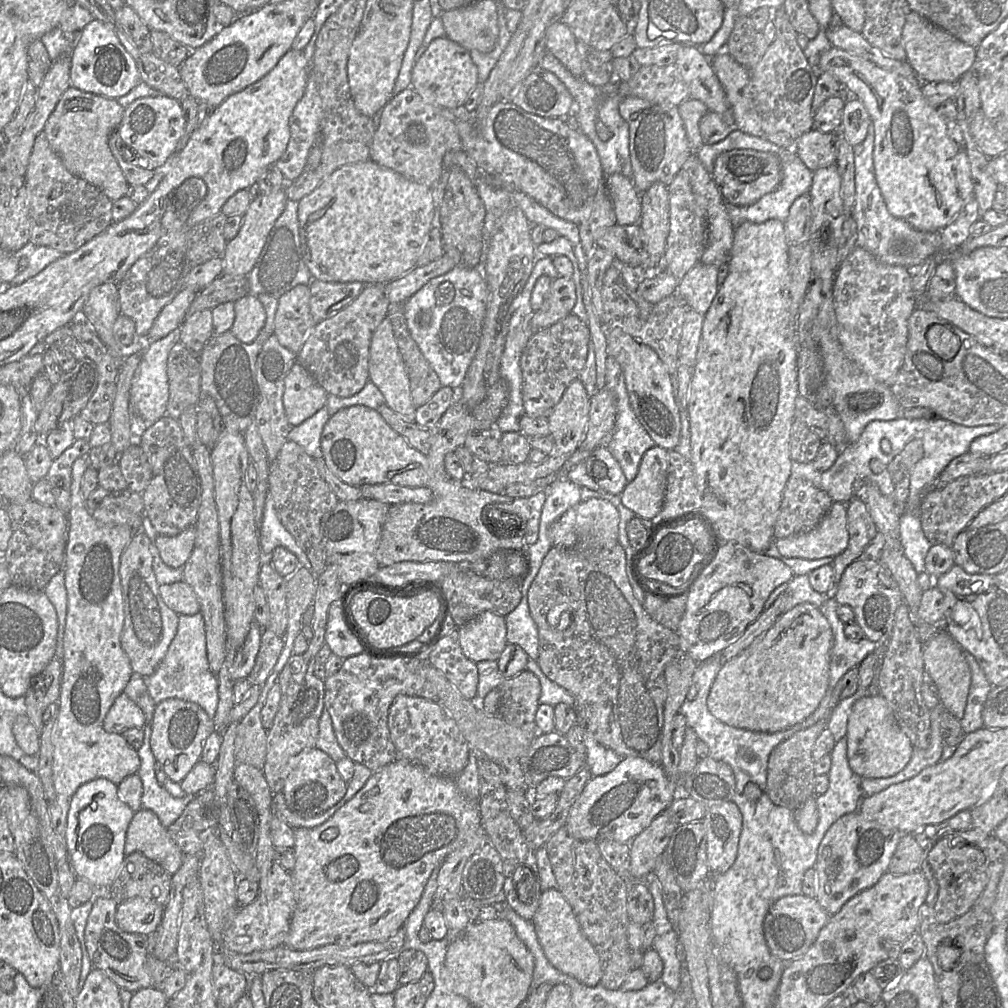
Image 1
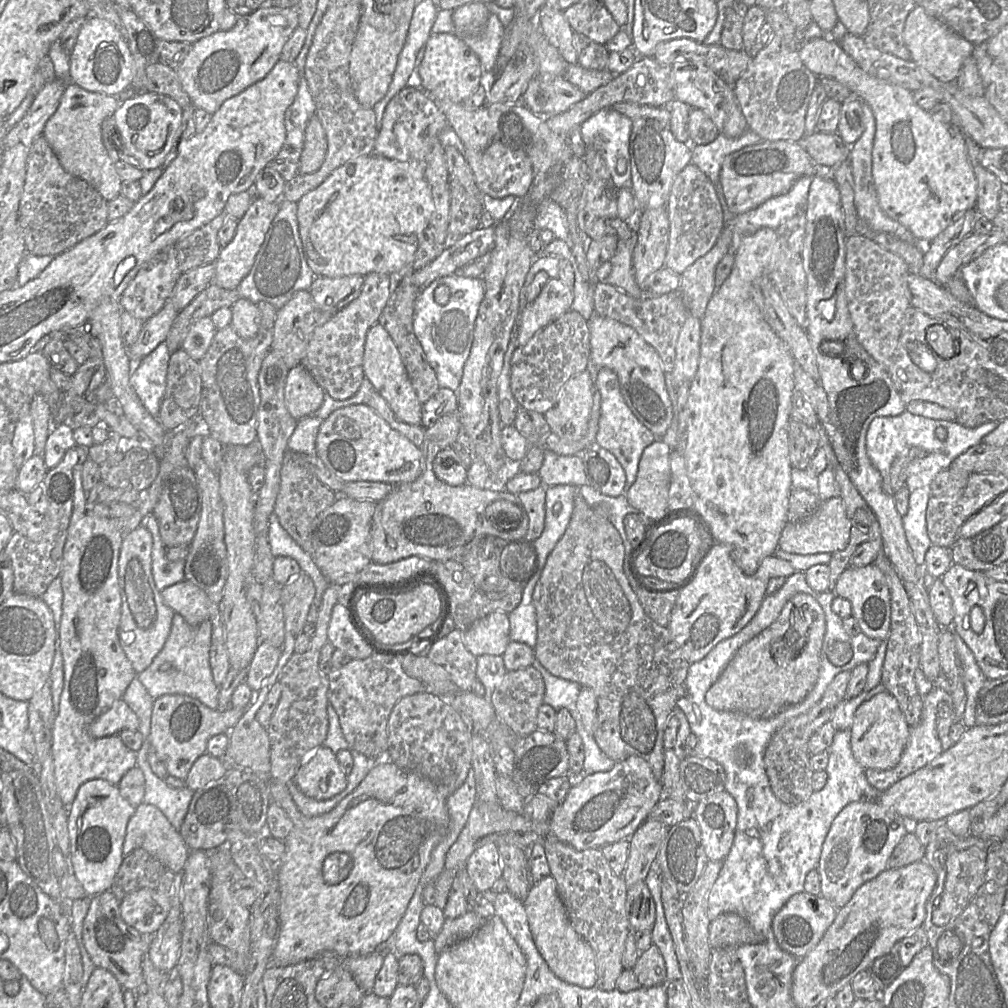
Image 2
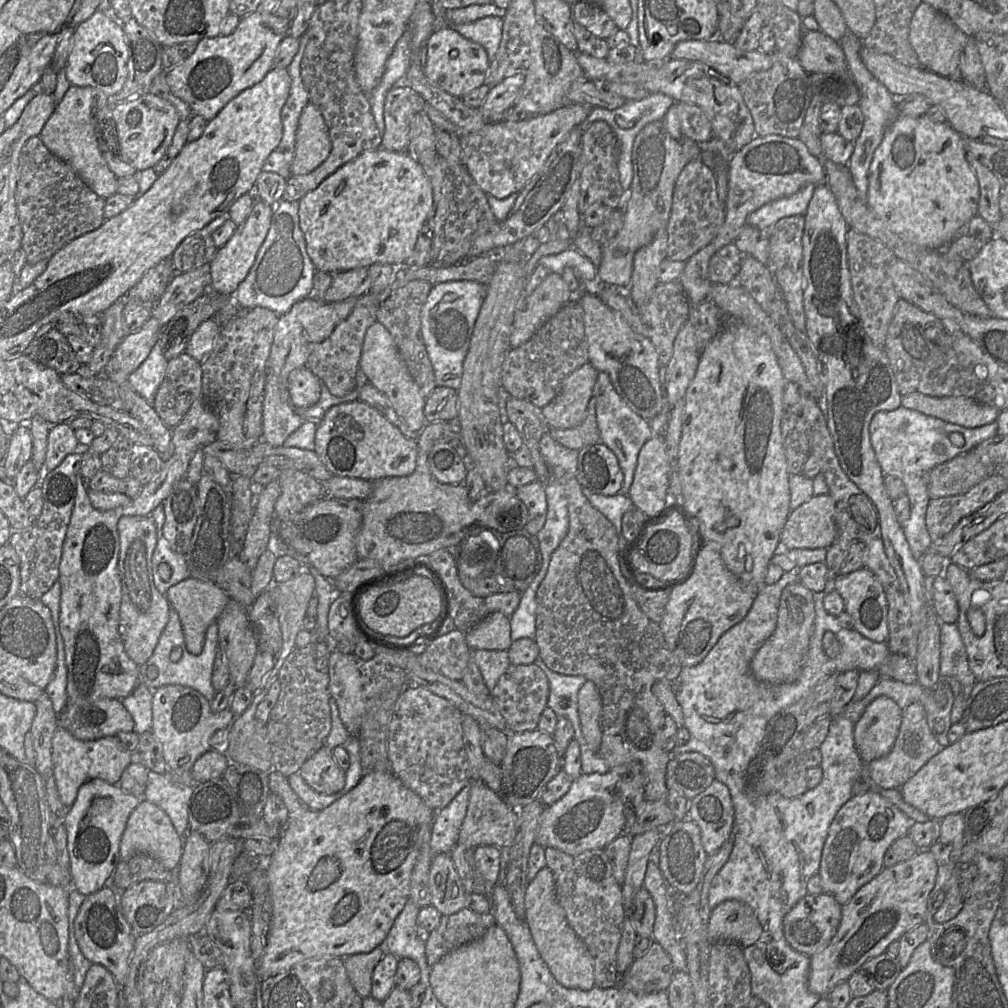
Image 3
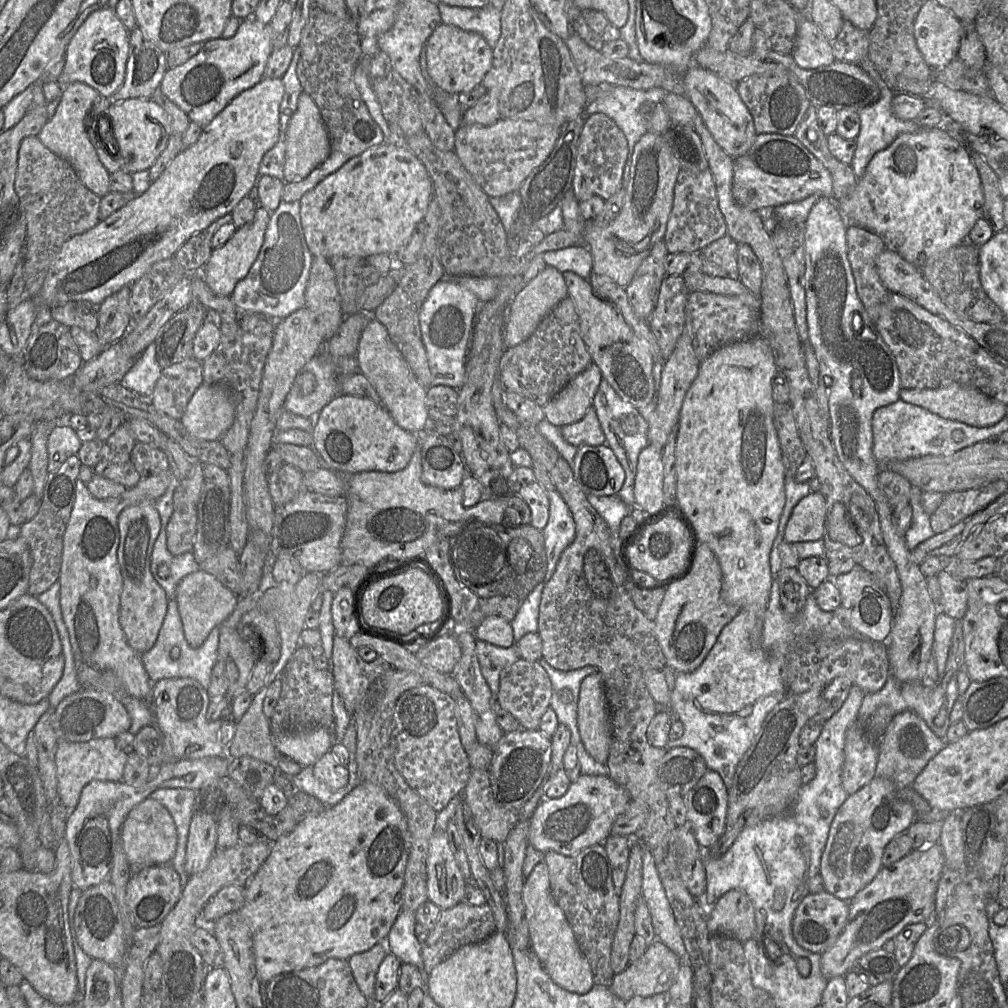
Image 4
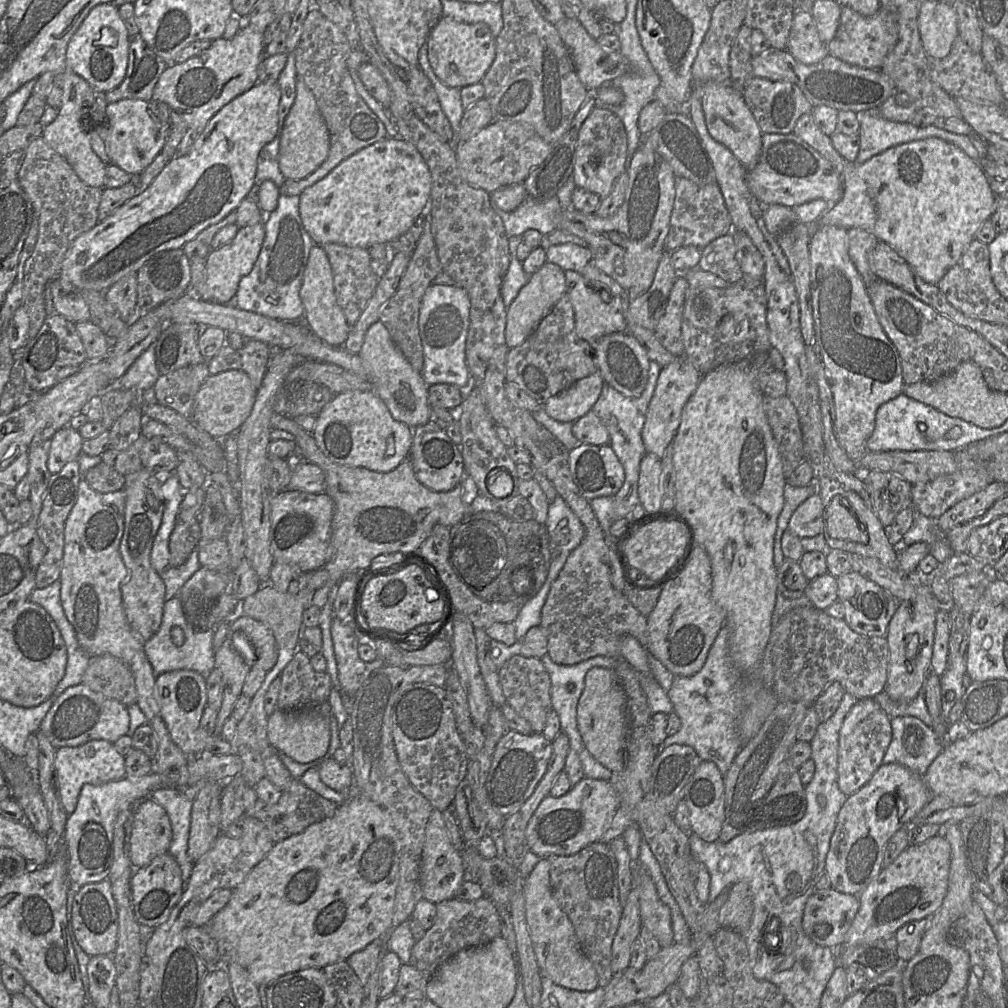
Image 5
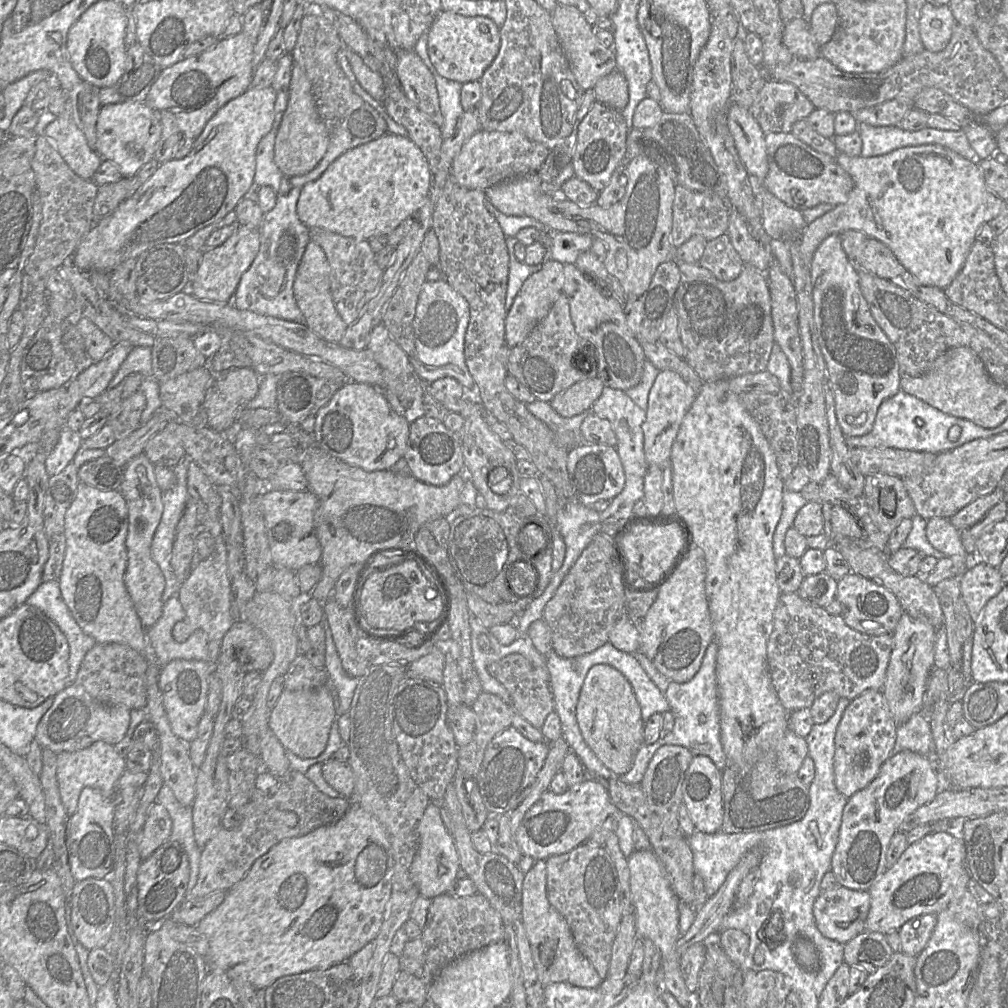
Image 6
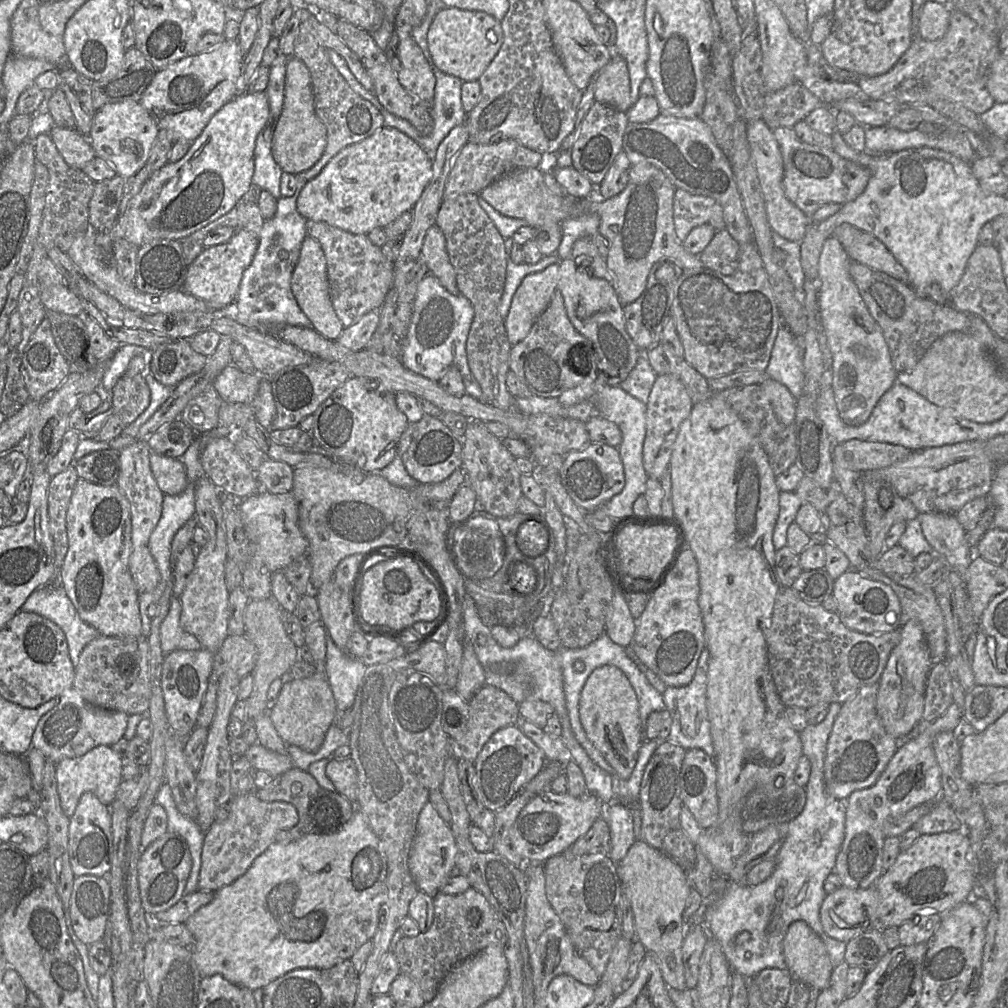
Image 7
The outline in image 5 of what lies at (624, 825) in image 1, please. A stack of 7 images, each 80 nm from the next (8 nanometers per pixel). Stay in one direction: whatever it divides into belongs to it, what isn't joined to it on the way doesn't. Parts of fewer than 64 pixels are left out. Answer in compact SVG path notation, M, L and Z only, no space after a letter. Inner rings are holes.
M584 777L565 795L547 795L542 800L525 831L527 849L541 858L553 854L576 854L586 846L601 841L612 816L620 806L620 799L609 781Z

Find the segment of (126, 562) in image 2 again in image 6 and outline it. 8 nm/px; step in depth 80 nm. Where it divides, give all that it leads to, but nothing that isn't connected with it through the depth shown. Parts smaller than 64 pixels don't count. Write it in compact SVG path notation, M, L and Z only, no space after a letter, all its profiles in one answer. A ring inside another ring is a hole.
M143 452L130 460L123 470L123 480L118 490L126 501L128 514L128 531L125 539L127 567L124 583L137 616L143 628L147 630L159 620L164 605L162 602L164 576L151 557L152 539L163 513L162 491L156 482L154 465Z

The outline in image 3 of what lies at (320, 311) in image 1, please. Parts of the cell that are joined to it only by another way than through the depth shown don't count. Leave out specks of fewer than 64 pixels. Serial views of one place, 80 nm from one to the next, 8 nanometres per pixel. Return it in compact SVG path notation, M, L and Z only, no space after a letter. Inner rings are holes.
M359 267L332 274L332 283L324 294L323 301L334 303L349 297L363 296L371 285L368 268Z

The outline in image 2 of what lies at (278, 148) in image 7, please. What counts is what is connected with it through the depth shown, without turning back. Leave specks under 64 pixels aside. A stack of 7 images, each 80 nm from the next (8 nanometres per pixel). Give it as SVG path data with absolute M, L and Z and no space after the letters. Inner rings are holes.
M315 114L309 119L305 129L299 173L310 174L317 171L324 162L326 152L326 134L318 116Z

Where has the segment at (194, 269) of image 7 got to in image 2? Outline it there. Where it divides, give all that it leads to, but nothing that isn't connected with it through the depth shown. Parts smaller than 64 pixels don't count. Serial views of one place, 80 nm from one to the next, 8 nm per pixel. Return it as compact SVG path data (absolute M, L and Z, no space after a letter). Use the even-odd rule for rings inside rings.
M259 197L253 199L244 216L238 221L233 239L221 248L215 261L213 282L225 289L238 289L243 278L250 272L270 225L279 211L278 202L268 202Z

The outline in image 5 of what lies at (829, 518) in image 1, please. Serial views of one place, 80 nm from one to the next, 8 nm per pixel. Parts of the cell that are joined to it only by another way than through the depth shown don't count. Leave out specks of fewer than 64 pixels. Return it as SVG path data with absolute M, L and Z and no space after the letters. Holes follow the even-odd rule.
M818 494L798 506L790 518L788 529L800 539L823 533L823 505Z

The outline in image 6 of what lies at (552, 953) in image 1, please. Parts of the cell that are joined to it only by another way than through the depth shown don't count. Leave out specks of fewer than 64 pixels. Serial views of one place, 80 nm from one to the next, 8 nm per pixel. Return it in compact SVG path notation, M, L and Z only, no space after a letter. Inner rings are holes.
M537 860L532 869L525 874L522 890L522 917L530 943L533 961L538 978L544 988L550 983L567 982L581 988L598 988L601 979L590 961L578 949L565 918L550 904L547 897L546 860Z

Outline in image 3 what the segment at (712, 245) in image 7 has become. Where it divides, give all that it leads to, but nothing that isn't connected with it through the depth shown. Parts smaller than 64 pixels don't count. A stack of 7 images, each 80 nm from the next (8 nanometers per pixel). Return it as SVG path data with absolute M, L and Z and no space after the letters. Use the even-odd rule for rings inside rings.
M734 243L720 248L709 260L708 278L711 283L735 283L743 254Z

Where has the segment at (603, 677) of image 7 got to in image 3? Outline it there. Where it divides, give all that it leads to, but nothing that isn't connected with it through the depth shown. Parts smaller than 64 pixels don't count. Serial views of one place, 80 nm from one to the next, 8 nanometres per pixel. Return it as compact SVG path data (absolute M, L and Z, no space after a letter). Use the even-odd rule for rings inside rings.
M586 680L578 691L578 715L581 730L587 745L593 751L599 751L601 744L601 696L591 680Z

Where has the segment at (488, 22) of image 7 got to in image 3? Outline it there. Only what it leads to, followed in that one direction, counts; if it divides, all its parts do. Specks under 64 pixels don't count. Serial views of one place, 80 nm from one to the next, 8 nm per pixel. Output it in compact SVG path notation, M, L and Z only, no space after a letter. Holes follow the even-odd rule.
M438 26L427 40L426 48L427 60L423 71L433 85L462 98L484 84L490 60L480 44L463 37L451 26Z

